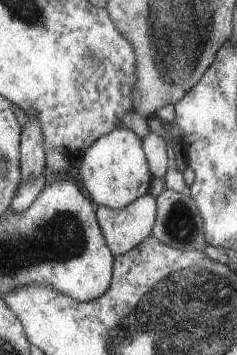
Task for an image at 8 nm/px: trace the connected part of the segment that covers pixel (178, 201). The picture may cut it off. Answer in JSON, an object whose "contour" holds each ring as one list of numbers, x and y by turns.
{"contour":[[164,189,157,200,157,220,152,235,158,241,186,251,208,247,205,219,187,190]]}

